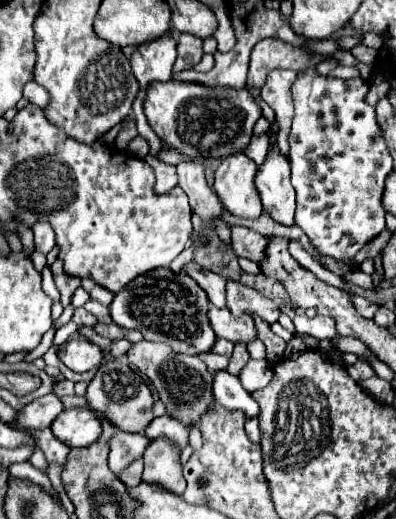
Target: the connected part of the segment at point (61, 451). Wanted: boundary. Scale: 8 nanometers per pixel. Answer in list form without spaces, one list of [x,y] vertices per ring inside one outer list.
[[[41,430],[41,432],[33,432],[33,436],[37,438],[37,446],[45,452],[45,458],[47,462],[53,462],[53,464],[59,464],[59,466],[65,466],[65,460],[67,460],[67,454],[69,454],[69,448],[59,442],[51,430]]]

